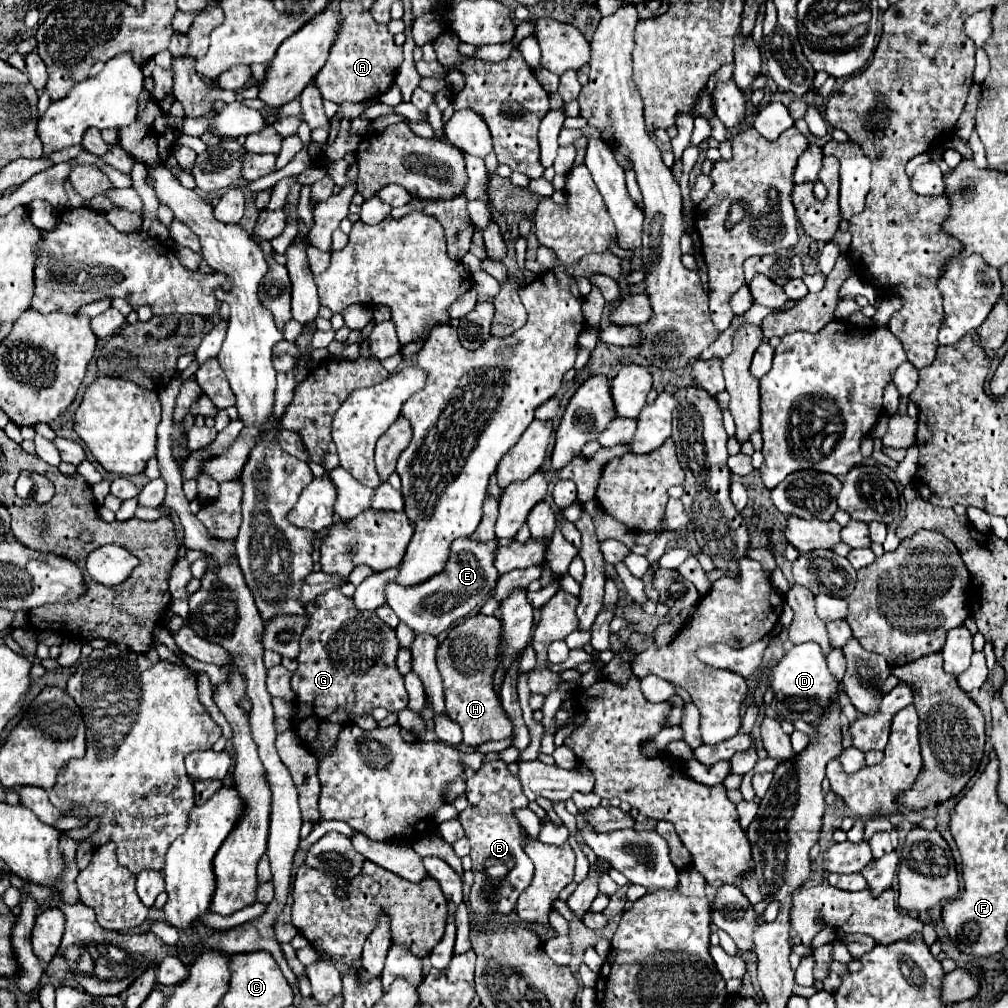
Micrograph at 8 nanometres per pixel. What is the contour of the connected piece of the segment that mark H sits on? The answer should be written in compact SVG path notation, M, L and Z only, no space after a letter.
M474 615L464 623L456 625L448 637L440 643L436 659L438 671L444 683L446 695L446 711L448 715L462 727L464 745L480 745L486 741L502 741L512 735L512 725L504 711L500 709L500 701L492 691L492 673L496 669L496 639L498 639L498 617Z

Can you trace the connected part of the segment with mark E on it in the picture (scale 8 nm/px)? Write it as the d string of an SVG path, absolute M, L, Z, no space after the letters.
M468 537L456 539L450 547L450 559L442 573L434 575L434 579L426 579L426 583L418 583L418 587L402 587L398 583L390 583L386 587L386 601L394 609L394 613L416 633L430 633L440 635L446 631L456 619L470 615L476 605L480 607L484 601L490 599L496 579L500 577L492 555L498 547L498 541L492 543L476 543Z

